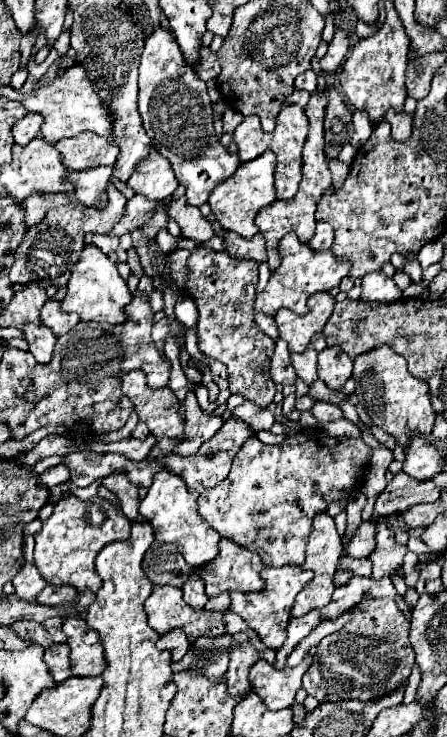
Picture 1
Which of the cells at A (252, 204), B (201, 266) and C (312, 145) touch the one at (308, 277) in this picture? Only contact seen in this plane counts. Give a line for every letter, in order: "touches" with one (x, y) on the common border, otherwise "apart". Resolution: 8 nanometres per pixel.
A: apart
B: touches (254, 301)
C: touches (280, 241)

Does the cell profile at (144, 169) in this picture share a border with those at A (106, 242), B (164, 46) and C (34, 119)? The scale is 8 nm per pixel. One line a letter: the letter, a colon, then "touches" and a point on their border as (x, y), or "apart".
A: apart
B: touches (168, 162)
C: apart

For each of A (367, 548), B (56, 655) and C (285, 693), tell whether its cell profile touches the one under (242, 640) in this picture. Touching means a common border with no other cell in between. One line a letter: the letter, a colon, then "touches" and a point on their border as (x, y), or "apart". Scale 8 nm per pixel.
A: apart
B: apart
C: touches (252, 665)

